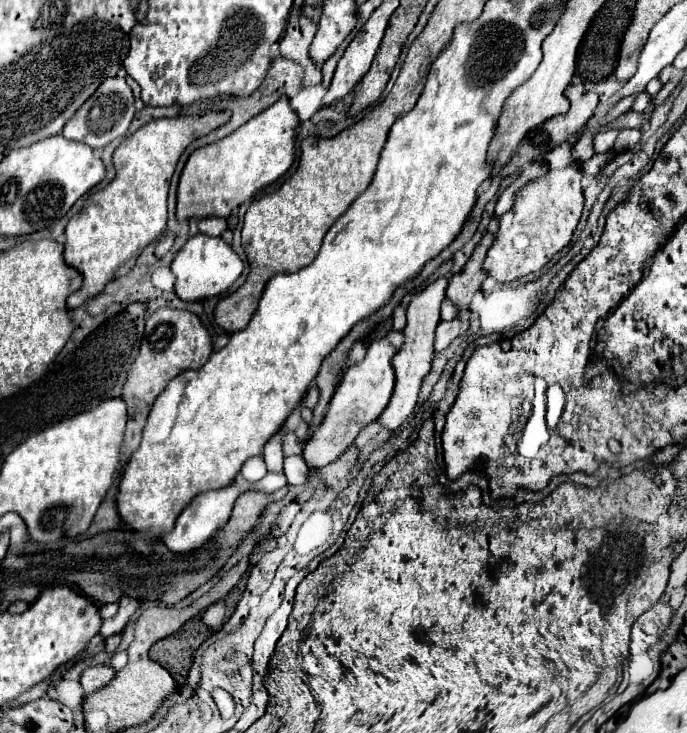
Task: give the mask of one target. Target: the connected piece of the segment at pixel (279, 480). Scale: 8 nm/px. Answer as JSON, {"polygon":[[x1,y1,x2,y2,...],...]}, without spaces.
{"polygon":[[266,474,262,480,258,480,258,482,252,482,252,488,254,490,264,490,264,492,276,492,276,490,280,490,282,486,286,486,287,479,284,474]]}

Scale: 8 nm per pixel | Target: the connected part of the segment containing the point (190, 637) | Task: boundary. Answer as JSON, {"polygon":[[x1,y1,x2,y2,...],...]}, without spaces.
{"polygon":[[196,616,186,622,176,634,156,642,150,648,150,658,164,666,178,686,184,686,188,670,194,662,194,652,212,634,214,630,202,622,202,616]]}

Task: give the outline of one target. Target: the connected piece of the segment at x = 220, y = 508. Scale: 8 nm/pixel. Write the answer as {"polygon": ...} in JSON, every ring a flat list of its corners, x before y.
{"polygon":[[240,475,240,486,238,486,238,484,230,484,230,486,222,488,222,490,212,490,212,492,204,492,204,494,196,496,196,498,184,508,184,512,178,516,174,530,162,538,162,542,166,544,166,548,168,548,170,552,176,552,176,554,184,554,184,552,190,552,190,550,200,548,208,538,214,536,214,532,216,532,218,528,222,528,222,526,228,522,236,498,247,491,247,486,248,482]]}

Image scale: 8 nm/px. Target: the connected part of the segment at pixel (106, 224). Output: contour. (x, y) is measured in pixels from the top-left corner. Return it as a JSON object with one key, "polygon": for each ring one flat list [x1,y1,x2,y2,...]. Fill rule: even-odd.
{"polygon":[[206,110,194,116,158,118,130,134,114,150,114,180,104,190,94,192,84,200,82,210,68,220,64,232,64,260,84,276,80,290,68,296,68,310,74,310,100,294,110,280,130,272,138,254,164,232,168,186,180,154,196,138,228,122,230,116,230,110]]}

